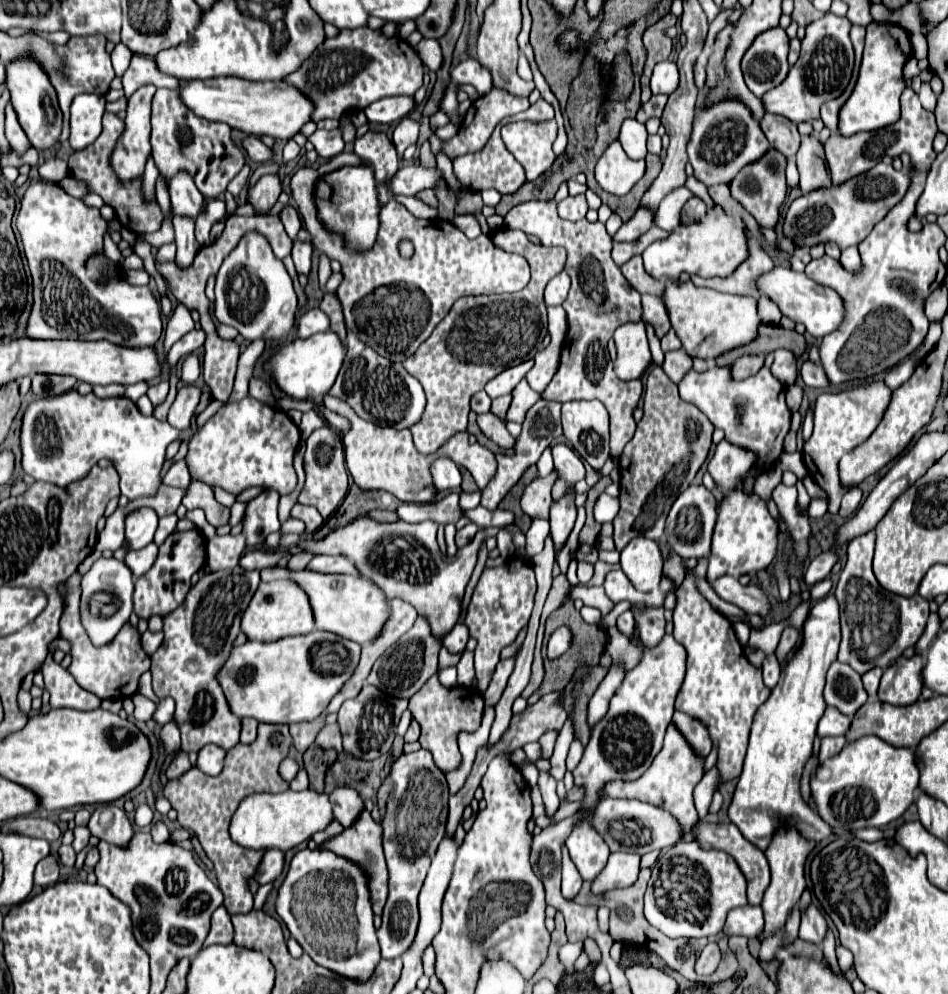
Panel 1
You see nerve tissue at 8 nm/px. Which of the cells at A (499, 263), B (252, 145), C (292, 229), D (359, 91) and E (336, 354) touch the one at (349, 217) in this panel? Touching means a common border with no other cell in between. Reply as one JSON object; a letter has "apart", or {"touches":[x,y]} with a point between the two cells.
{"A":{"touches":[341,234]},"B":"apart","C":"apart","D":"apart","E":"apart"}

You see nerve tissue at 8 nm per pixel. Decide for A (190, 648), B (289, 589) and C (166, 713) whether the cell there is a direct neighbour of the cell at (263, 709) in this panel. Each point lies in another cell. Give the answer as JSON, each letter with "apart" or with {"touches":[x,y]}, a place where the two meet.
{"A":{"touches":[222,688]},"B":{"touches":[280,638]},"C":"apart"}

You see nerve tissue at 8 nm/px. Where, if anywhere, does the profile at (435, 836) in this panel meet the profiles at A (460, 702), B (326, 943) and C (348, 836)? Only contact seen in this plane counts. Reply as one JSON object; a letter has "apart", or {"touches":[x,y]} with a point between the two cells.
{"A":{"touches":[433,759]},"B":{"touches":[378,943]},"C":{"touches":[385,864]}}

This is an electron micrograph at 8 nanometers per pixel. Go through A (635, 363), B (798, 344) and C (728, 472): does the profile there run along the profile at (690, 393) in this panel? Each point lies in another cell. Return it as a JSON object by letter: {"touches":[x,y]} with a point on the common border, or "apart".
{"A":"apart","B":{"touches":[721,365]},"C":{"touches":[745,448]}}

